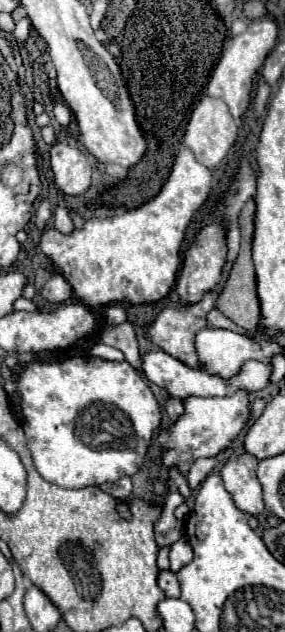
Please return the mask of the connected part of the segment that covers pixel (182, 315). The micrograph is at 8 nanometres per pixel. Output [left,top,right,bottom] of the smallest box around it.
[147,290,221,368]

